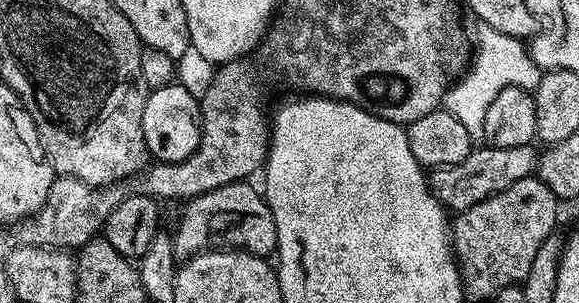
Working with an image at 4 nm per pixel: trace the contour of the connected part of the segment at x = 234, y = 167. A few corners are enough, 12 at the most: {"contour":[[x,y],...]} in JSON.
{"contour":[[241,58],[199,97],[200,145],[91,188],[56,176],[19,243],[79,250],[127,196],[187,202],[268,159],[260,84]]}

